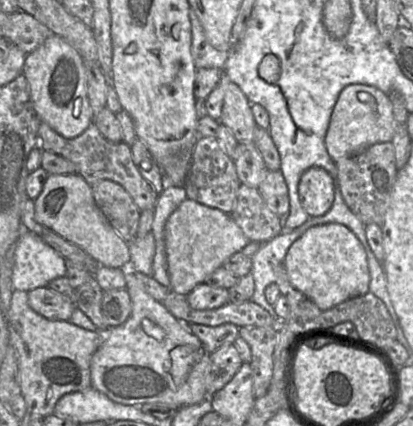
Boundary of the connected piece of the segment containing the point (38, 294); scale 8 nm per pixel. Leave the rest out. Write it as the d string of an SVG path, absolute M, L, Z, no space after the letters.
M39 287L29 291L28 304L36 313L50 320L69 321L76 309L71 297L49 287Z

